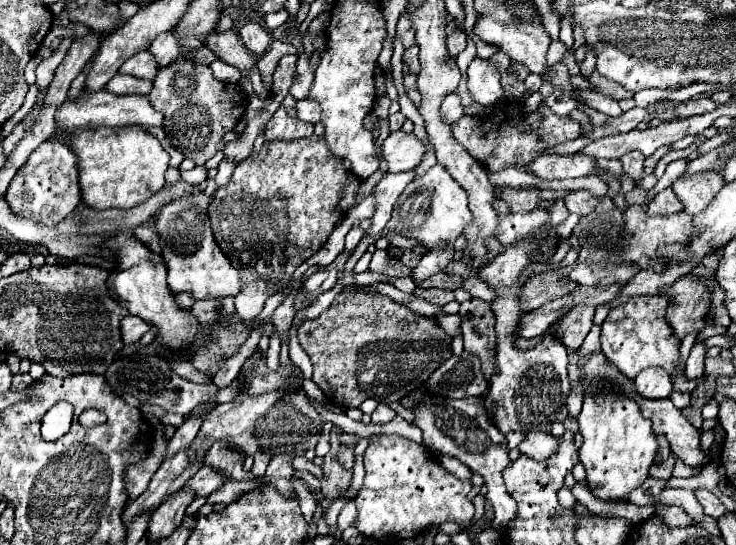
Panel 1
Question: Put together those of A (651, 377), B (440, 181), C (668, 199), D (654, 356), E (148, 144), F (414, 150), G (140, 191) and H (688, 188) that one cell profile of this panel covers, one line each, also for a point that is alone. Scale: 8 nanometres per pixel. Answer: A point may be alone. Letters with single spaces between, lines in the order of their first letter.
A
B
C
D
E G
F
H

